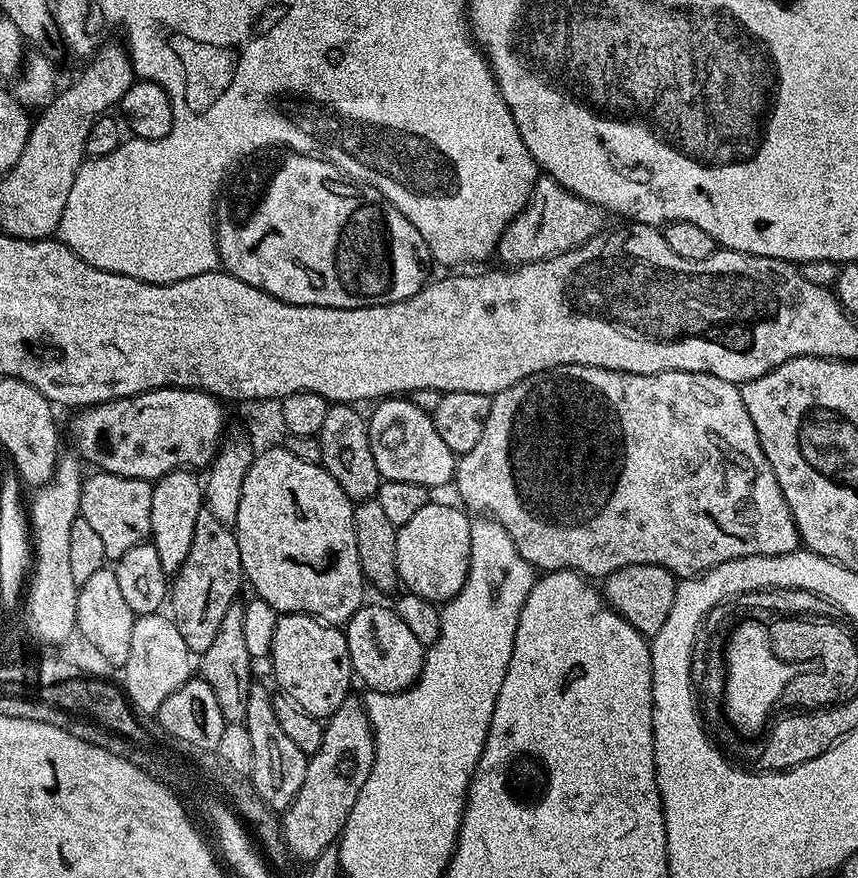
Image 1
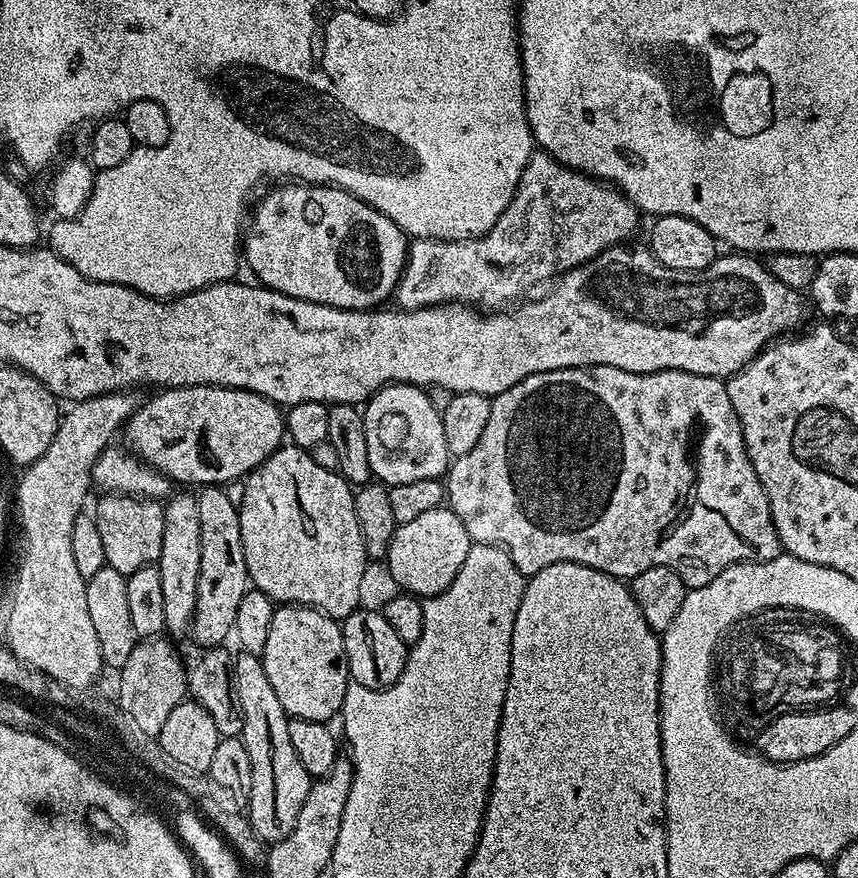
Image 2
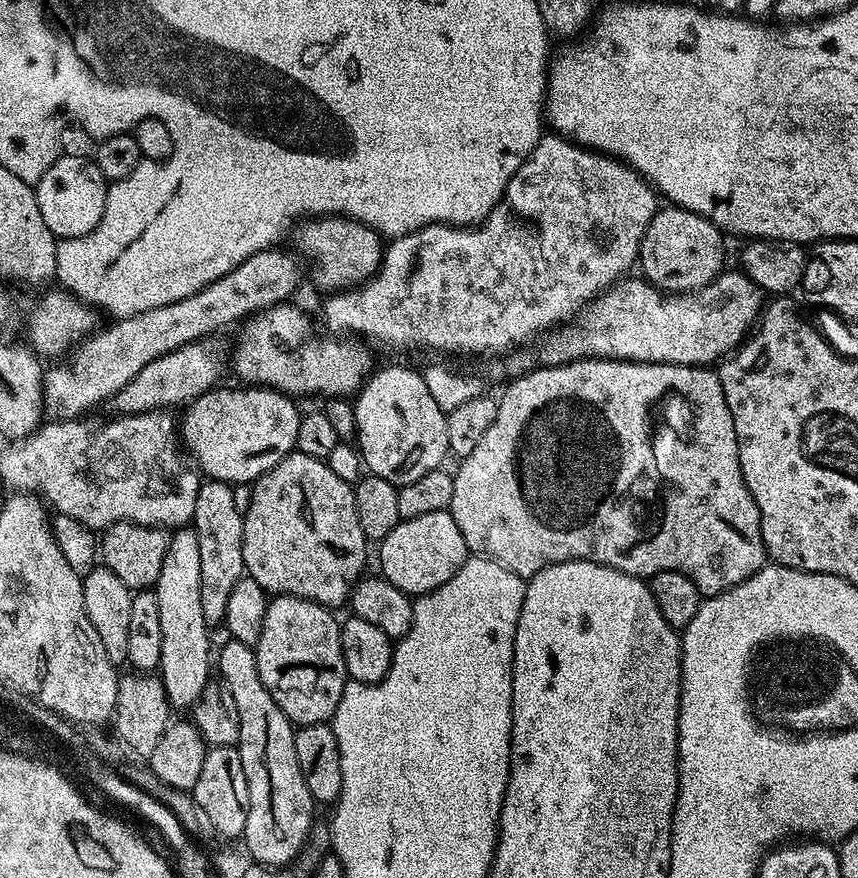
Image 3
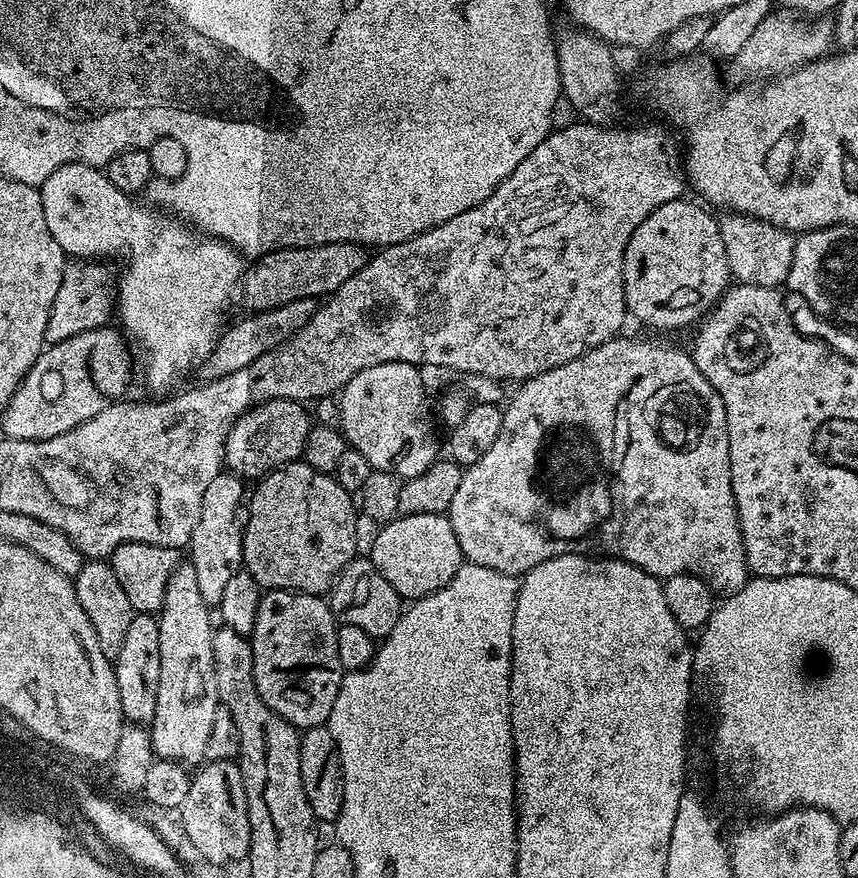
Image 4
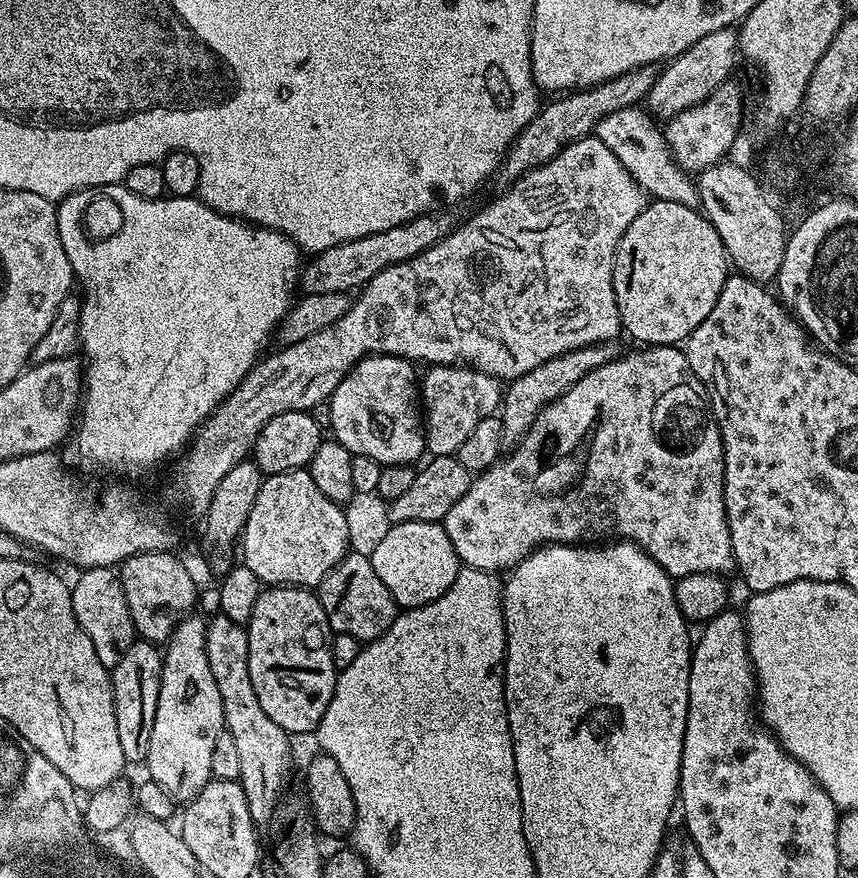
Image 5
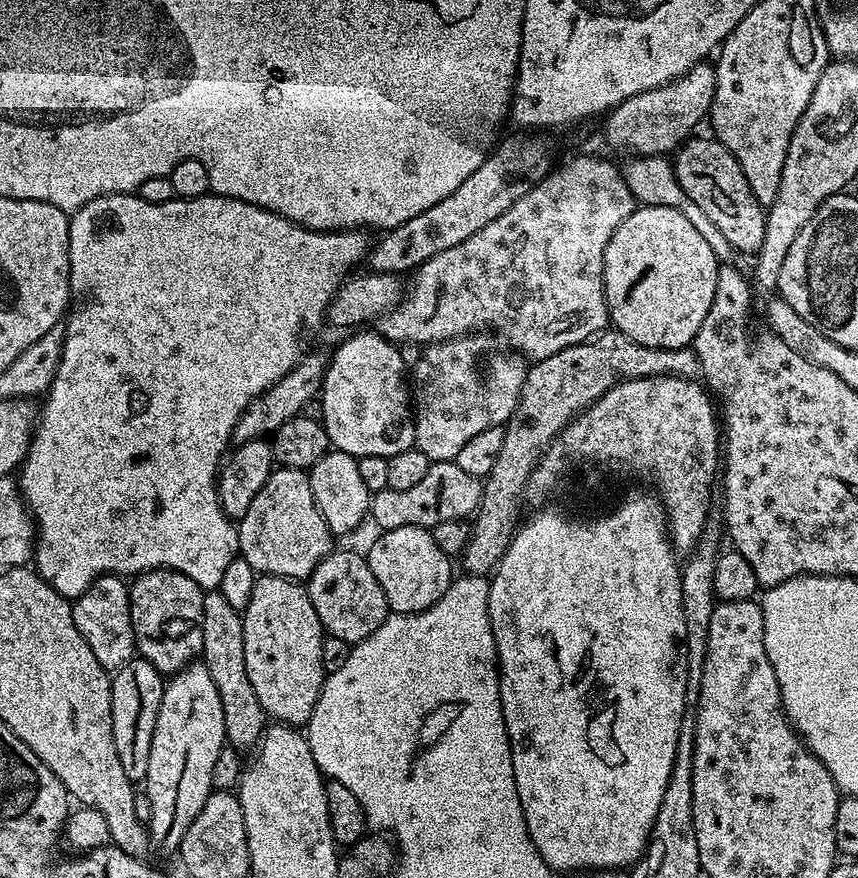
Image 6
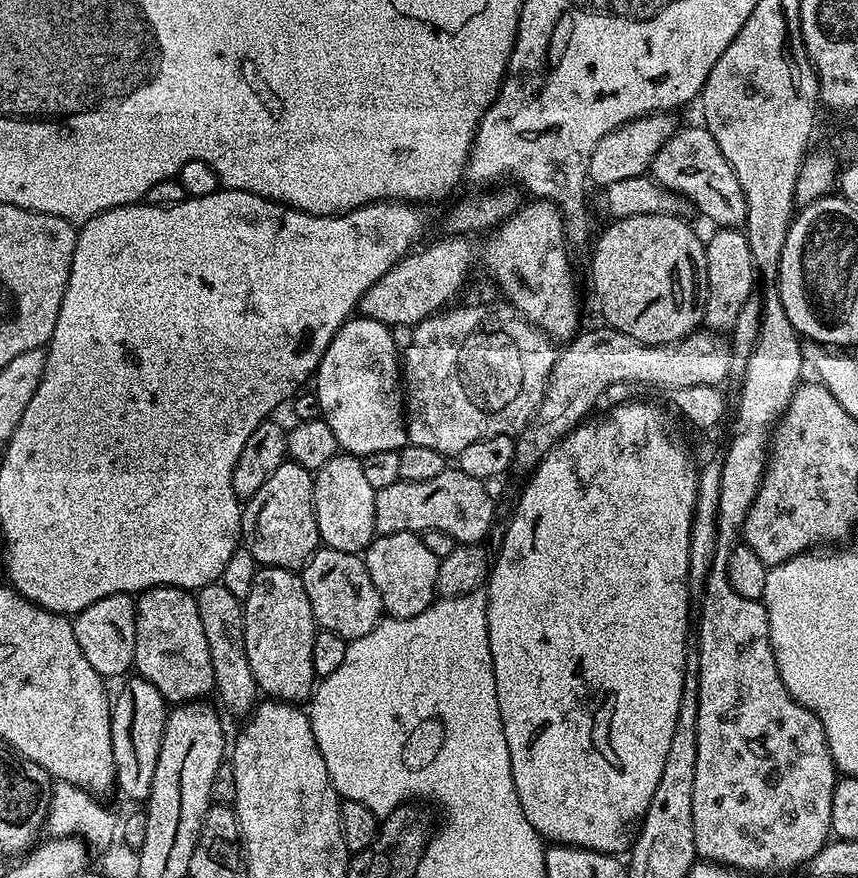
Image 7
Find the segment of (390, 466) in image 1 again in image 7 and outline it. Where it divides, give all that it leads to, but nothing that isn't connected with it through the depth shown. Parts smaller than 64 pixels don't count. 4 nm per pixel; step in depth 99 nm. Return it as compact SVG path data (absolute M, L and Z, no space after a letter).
M361 315L347 320L334 334L326 354L322 354L314 377L314 391L322 406L322 418L326 426L334 430L336 443L345 453L362 458L366 454L374 454L374 450L399 452L409 443L402 391L402 364L389 325Z

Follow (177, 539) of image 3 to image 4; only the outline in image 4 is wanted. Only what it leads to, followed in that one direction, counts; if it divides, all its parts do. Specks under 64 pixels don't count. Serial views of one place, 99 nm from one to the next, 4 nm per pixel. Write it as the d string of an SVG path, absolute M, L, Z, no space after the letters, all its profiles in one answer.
M190 562L177 564L170 574L170 582L166 582L166 598L162 598L158 613L162 678L158 682L158 702L154 702L150 735L153 753L159 759L180 766L196 766L204 760L210 726L214 726L214 718L222 708L218 686L214 682L214 616L208 612L211 612L210 605L202 602L194 566Z

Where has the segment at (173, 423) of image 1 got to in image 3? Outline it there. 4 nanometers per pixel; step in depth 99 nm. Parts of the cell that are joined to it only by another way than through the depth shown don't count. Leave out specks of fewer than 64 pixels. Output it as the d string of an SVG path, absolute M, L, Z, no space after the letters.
M224 387L213 388L183 409L184 417L178 420L178 436L195 467L207 479L222 480L233 486L247 485L296 451L302 412L296 409L297 401L293 397L274 388Z

